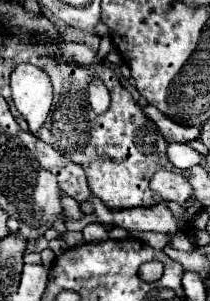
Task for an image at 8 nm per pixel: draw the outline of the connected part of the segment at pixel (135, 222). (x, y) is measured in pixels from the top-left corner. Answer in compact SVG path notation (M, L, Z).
M95 195L87 199L93 203L93 213L103 225L117 225L127 231L159 231L159 233L177 233L179 227L173 219L173 213L161 203L153 209L125 209L113 211L107 209Z

